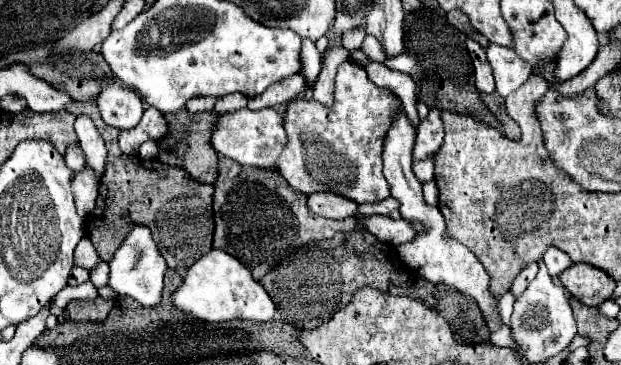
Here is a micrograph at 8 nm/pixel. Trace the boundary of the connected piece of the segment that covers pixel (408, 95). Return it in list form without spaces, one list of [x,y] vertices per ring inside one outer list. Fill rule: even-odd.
[[[369,60],[365,64],[365,70],[367,70],[371,82],[375,82],[375,86],[387,88],[395,96],[399,96],[399,100],[401,100],[401,104],[407,112],[407,118],[413,122],[413,126],[417,126],[419,116],[417,116],[417,110],[415,110],[415,102],[417,102],[415,100],[415,82],[407,74],[401,74],[397,70],[387,68],[383,62]]]

